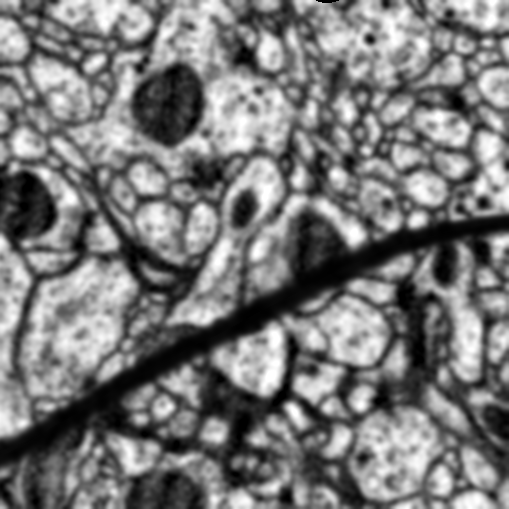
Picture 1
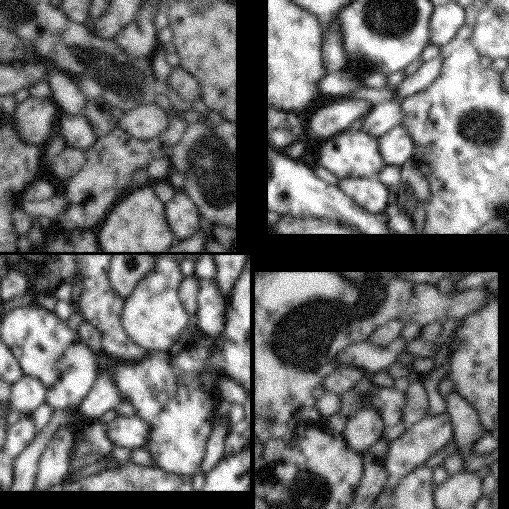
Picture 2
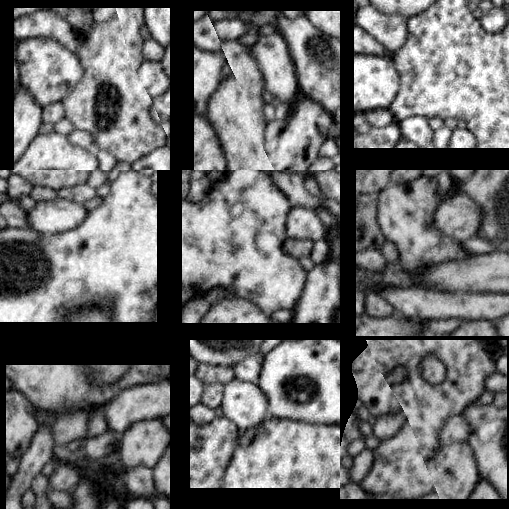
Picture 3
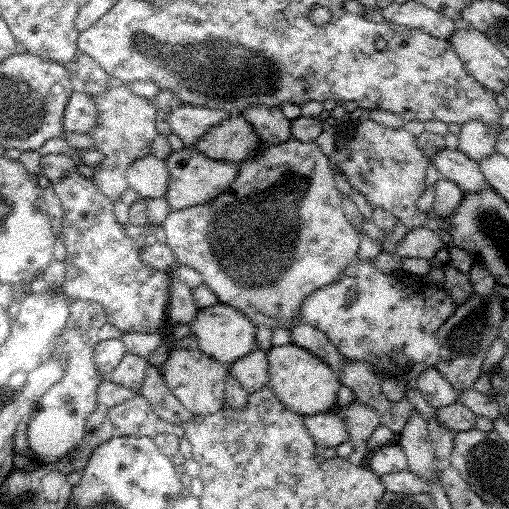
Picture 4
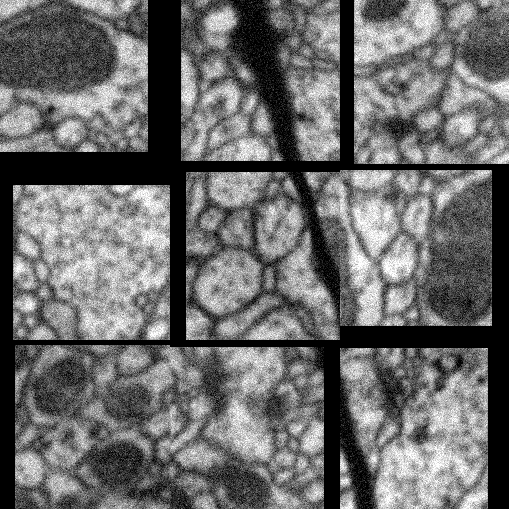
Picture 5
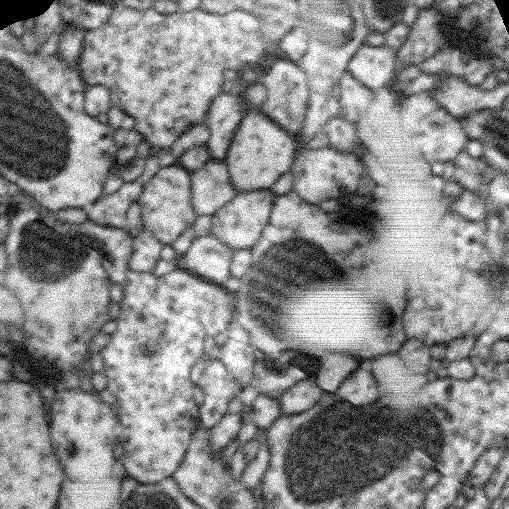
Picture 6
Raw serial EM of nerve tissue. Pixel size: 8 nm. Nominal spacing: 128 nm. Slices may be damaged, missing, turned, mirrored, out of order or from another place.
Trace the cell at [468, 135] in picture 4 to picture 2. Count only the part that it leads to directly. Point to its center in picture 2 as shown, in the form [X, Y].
[413, 499]

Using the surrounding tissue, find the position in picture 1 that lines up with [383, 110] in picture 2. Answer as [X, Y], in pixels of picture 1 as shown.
[123, 207]

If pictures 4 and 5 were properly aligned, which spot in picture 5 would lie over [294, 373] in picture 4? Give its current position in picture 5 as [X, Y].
[238, 279]

